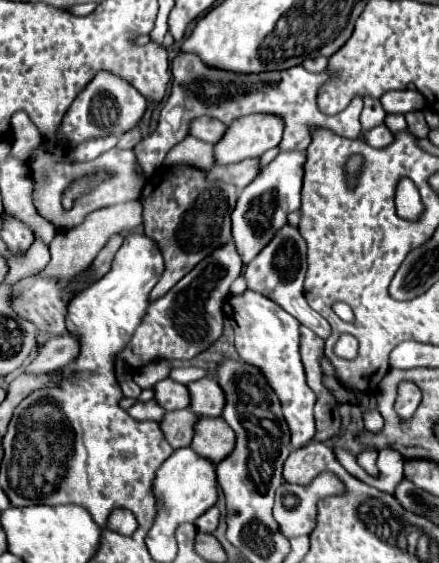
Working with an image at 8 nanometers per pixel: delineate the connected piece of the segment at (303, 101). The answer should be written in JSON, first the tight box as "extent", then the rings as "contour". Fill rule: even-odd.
{"extent":[136,54,362,178],"contour":[[[178,54],[172,60],[172,92],[168,102],[164,104],[158,120],[158,128],[146,136],[136,148],[138,164],[142,166],[146,178],[152,178],[158,168],[162,168],[168,150],[182,142],[182,134],[188,132],[190,122],[200,116],[218,118],[224,124],[248,114],[276,114],[286,122],[284,138],[280,142],[280,150],[306,150],[310,146],[310,124],[316,128],[328,128],[344,138],[360,138],[360,112],[362,98],[352,98],[350,106],[334,116],[322,114],[316,106],[316,94],[322,82],[328,80],[326,70],[322,74],[310,74],[302,66],[294,66],[282,72],[262,72],[262,74],[232,74],[208,68],[194,54]]]}

